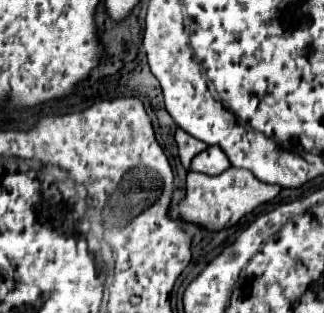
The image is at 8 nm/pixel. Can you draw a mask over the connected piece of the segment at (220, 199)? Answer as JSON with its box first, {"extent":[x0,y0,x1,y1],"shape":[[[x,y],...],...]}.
{"extent":[177,166,283,232],"shape":[[[233,166],[217,176],[189,172],[185,196],[177,204],[177,212],[183,222],[191,222],[209,232],[221,232],[223,228],[235,226],[245,214],[253,212],[257,206],[271,202],[281,190],[283,188],[277,184],[261,184],[261,180],[257,180],[249,170],[237,170]]]}

